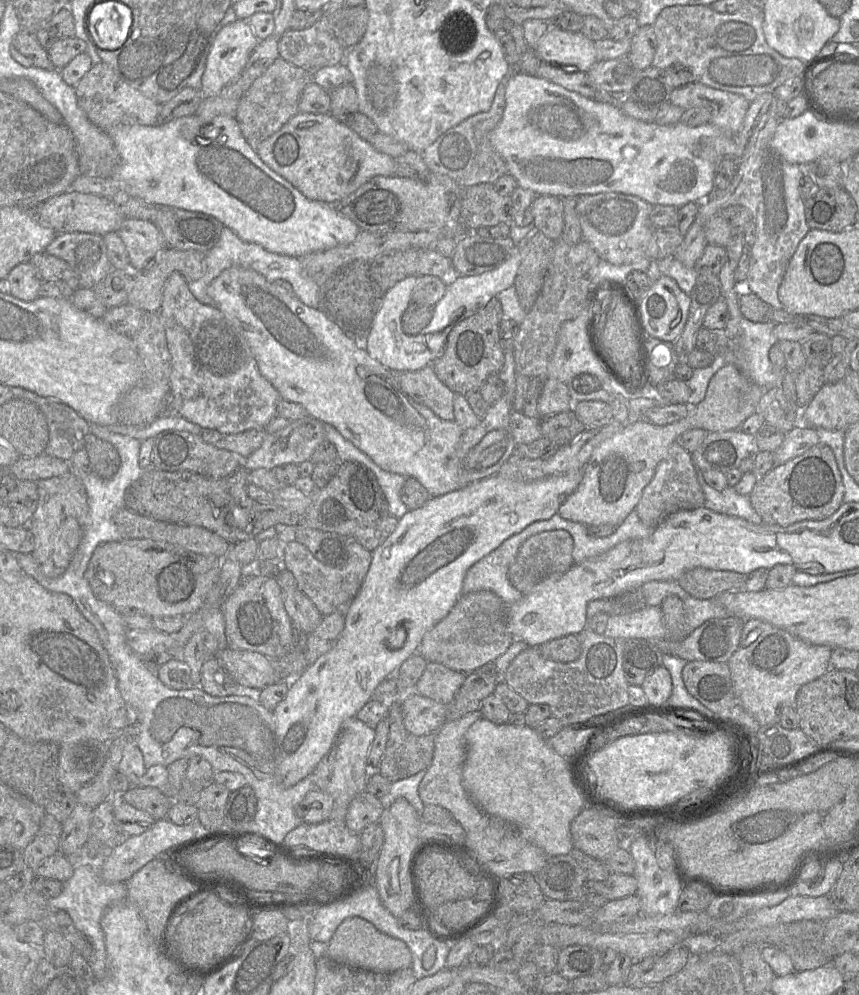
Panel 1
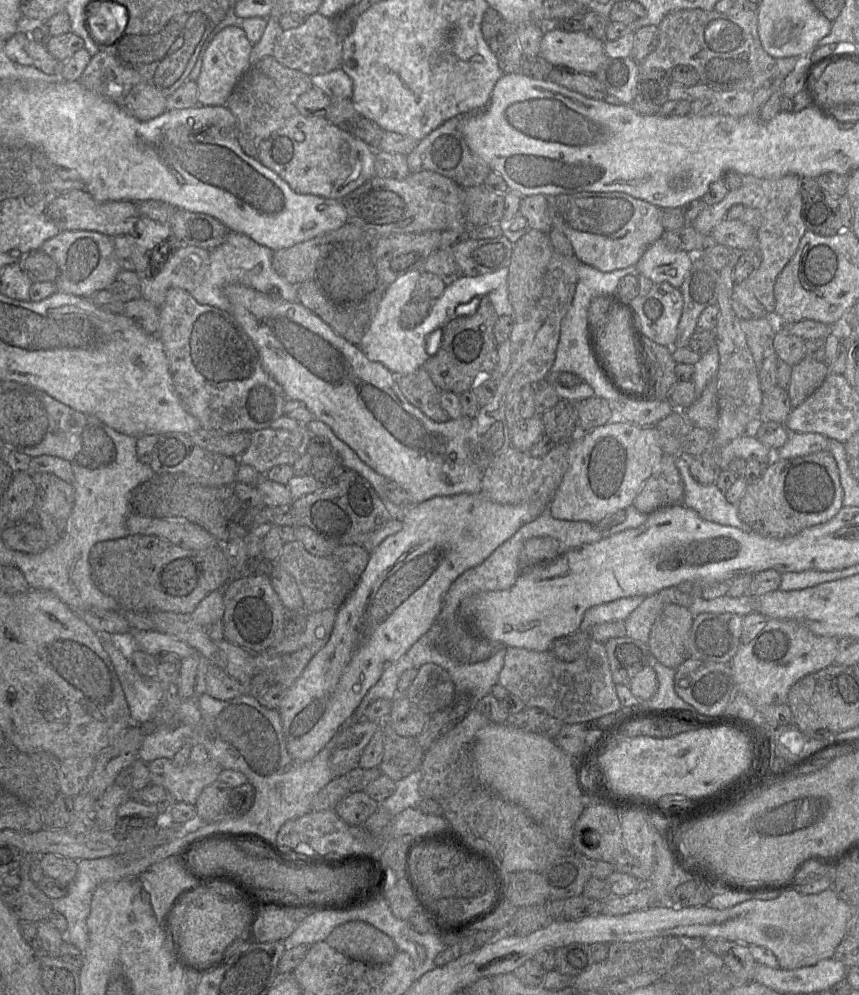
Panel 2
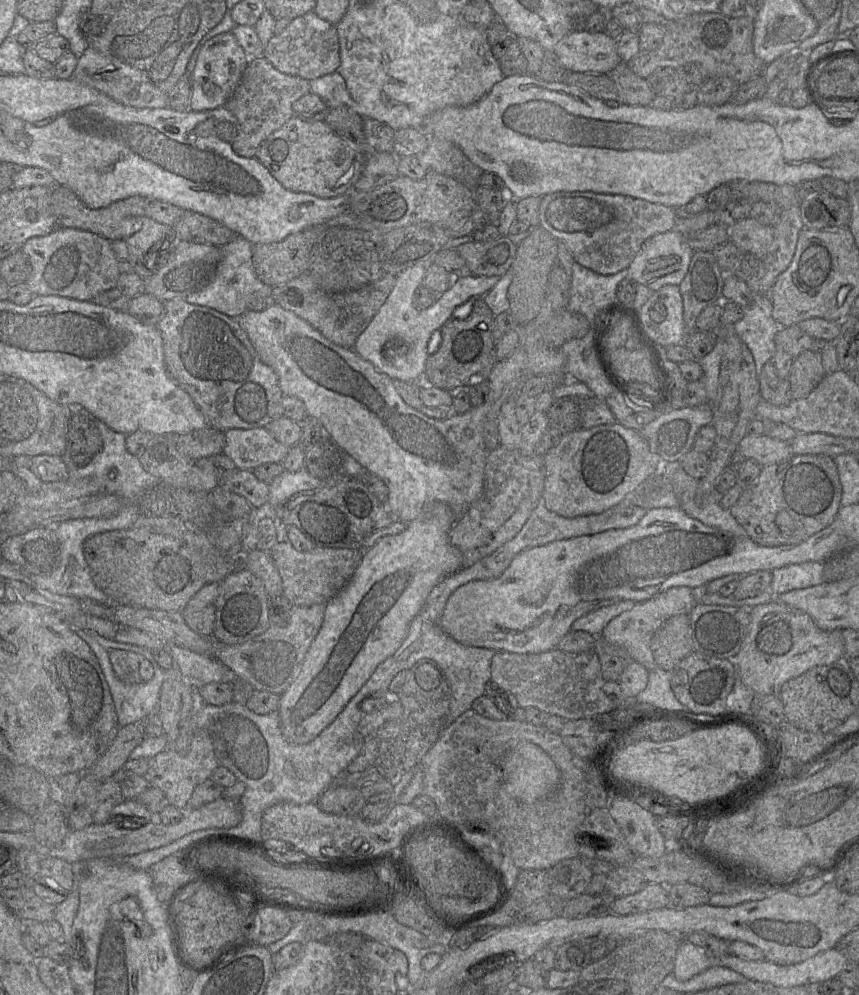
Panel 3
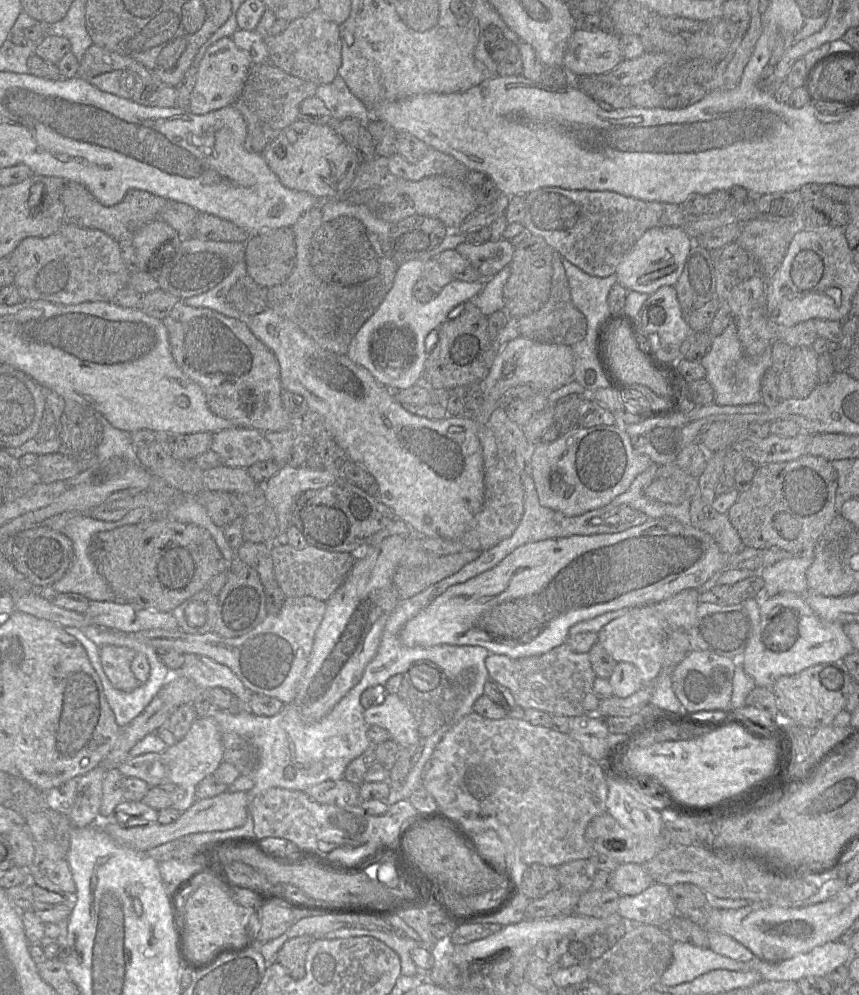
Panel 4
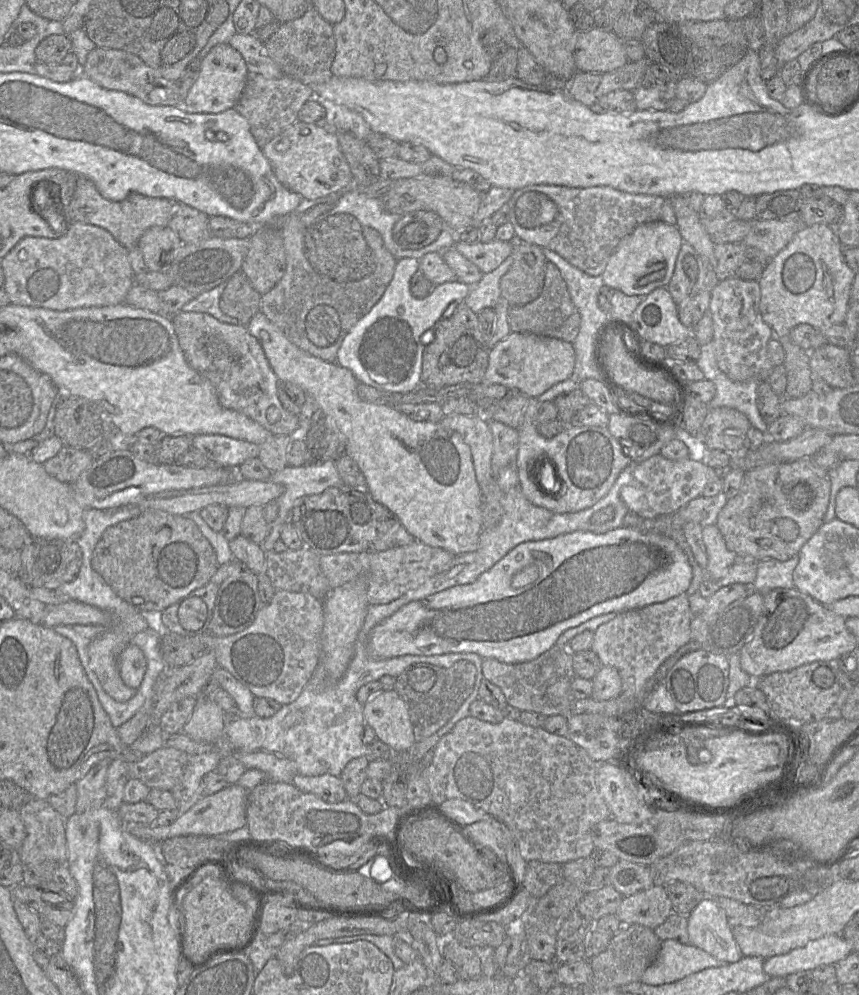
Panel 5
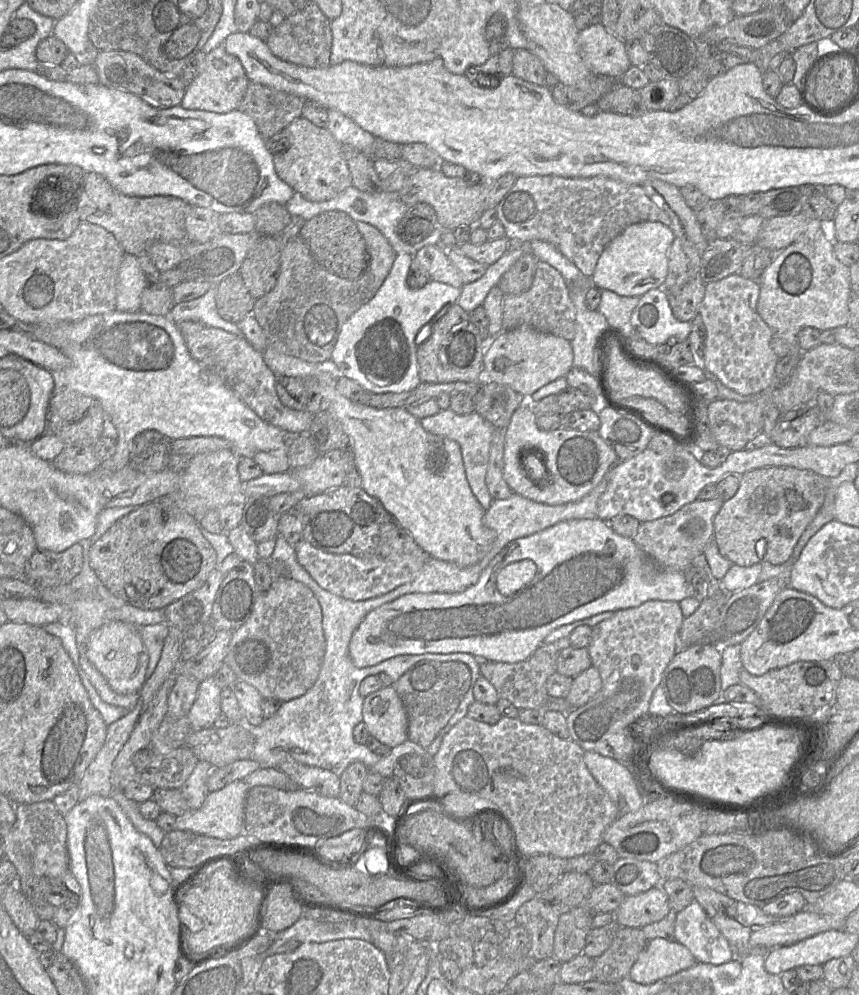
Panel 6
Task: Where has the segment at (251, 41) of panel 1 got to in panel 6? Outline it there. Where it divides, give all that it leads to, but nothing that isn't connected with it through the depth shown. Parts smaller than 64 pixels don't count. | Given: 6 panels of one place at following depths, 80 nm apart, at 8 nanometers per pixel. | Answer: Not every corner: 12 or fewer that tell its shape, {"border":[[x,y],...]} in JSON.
{"border":[[220,45],[179,106],[230,112],[249,82],[241,62]]}

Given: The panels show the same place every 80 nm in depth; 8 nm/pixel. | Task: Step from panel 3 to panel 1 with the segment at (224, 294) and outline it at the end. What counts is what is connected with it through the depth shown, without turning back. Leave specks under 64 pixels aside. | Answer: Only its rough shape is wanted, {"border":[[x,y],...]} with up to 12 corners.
{"border":[[226,226],[205,252],[205,273],[187,282],[204,305],[228,268],[258,272],[305,305],[323,307],[323,289],[299,258],[246,242]]}

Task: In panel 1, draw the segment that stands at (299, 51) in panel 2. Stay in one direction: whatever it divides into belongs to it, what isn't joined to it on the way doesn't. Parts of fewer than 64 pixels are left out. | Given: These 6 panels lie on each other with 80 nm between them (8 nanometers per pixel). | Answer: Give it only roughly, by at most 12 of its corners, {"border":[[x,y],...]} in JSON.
{"border":[[327,14],[279,39],[280,58],[308,71],[344,63]]}

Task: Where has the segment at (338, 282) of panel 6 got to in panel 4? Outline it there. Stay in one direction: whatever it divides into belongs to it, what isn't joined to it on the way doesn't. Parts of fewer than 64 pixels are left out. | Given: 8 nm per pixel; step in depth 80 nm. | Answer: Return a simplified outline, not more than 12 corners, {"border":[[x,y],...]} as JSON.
{"border":[[313,207],[293,225],[295,266],[267,306],[322,348],[346,354],[392,288],[399,266],[367,230],[376,276],[322,280],[310,244]]}

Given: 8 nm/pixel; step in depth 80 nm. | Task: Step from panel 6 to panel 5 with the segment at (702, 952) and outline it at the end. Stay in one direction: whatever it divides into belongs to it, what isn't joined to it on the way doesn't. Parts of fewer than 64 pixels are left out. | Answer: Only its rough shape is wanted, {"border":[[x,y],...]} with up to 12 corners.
{"border":[[705,898],[687,915],[689,943],[727,963],[743,954],[725,911]]}

